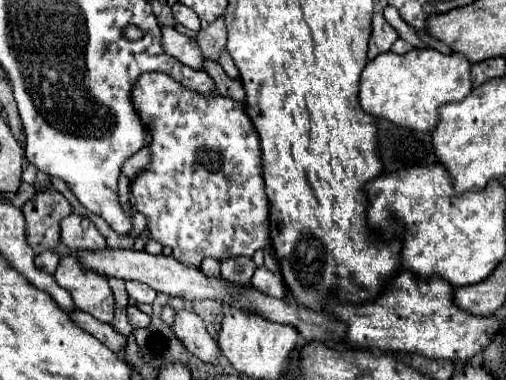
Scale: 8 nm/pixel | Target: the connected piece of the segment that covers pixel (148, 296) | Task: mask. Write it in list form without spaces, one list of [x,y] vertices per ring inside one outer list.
[[[127,281],[125,283],[127,287],[127,293],[131,299],[135,299],[137,303],[153,303],[155,297],[157,297],[157,291],[143,285],[143,283],[137,283],[137,281]]]

